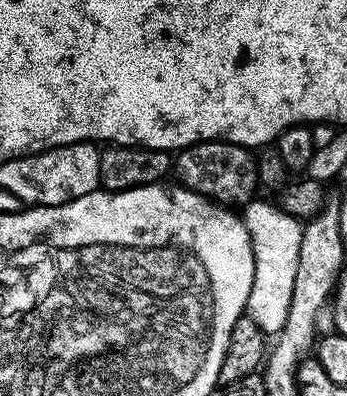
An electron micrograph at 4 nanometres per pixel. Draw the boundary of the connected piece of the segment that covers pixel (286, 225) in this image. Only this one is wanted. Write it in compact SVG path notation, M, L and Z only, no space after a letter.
M252 199L242 206L241 216L251 236L255 256L255 282L247 300L246 312L255 320L265 335L278 335L285 320L285 295L293 283L291 270L301 247L303 225L299 218L290 217L282 209L267 201Z

